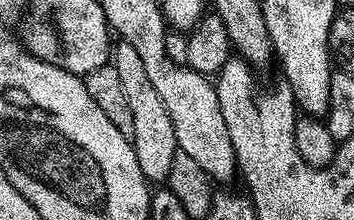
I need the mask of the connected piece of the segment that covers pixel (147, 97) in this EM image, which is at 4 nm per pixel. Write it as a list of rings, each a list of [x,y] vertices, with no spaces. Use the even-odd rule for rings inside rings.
[[[119,40],[112,49],[112,63],[116,67],[116,72],[120,74],[120,84],[123,85],[124,95],[127,96],[128,107],[131,108],[133,127],[131,141],[141,173],[146,177],[147,182],[165,182],[170,176],[172,160],[178,152],[175,131],[172,128],[172,119],[168,116],[167,107],[157,94],[156,87],[148,80],[144,62],[132,47],[132,43]]]

